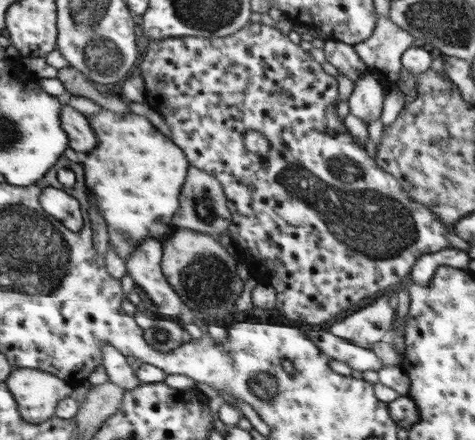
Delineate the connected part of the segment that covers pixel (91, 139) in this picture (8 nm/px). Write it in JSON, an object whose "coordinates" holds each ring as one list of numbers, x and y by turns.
{"coordinates":[[69,91,59,96,64,103,64,126,71,136,71,148,81,155,87,155,99,145,99,139,97,133,93,133,95,129,91,119,70,104,71,96,72,93]]}

